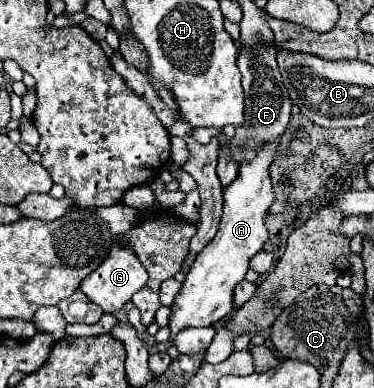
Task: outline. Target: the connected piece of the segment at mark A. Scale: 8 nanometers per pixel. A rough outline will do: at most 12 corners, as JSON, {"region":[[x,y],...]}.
{"region":[[265,142],[223,190],[215,238],[171,306],[171,338],[233,310],[233,288],[269,240]]}

